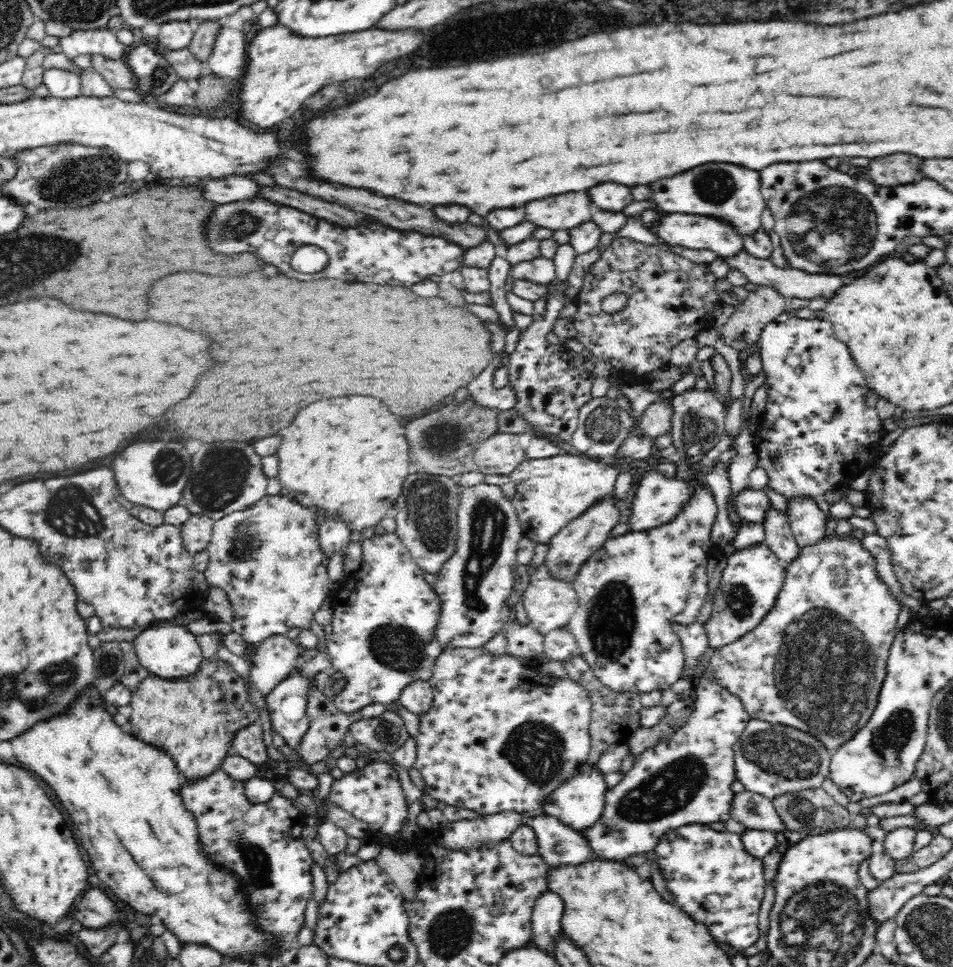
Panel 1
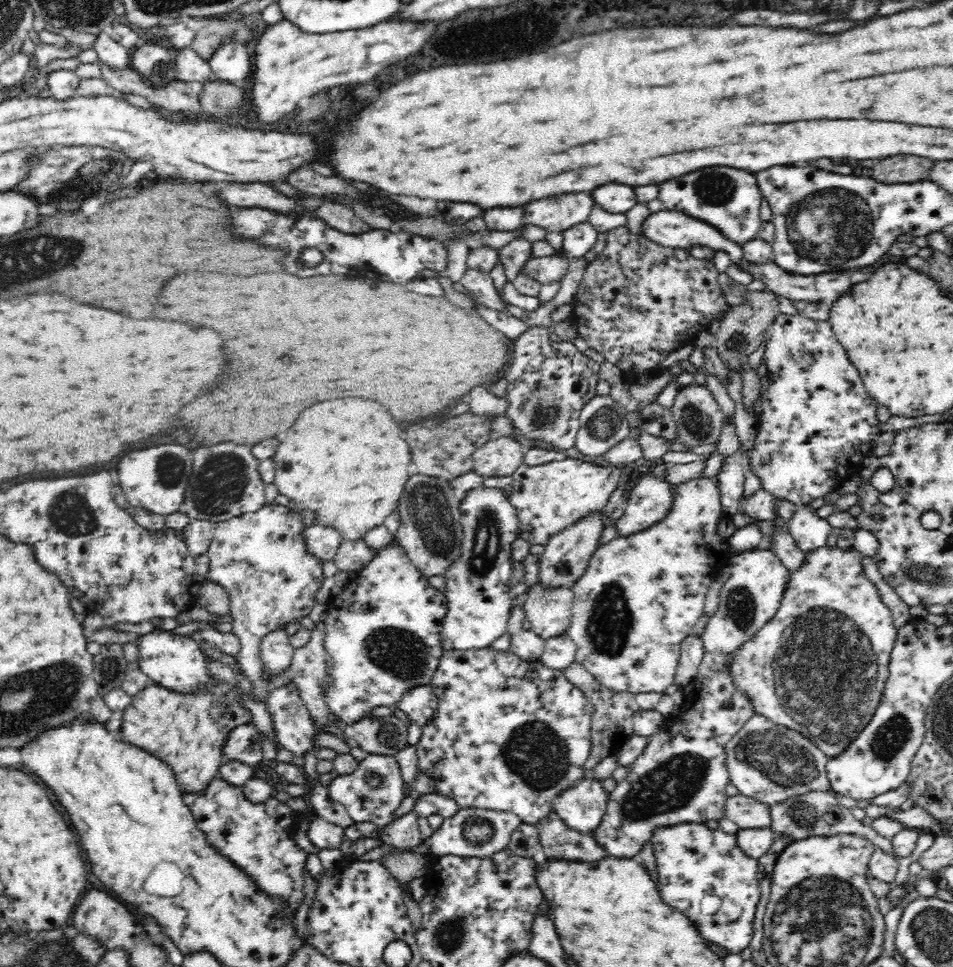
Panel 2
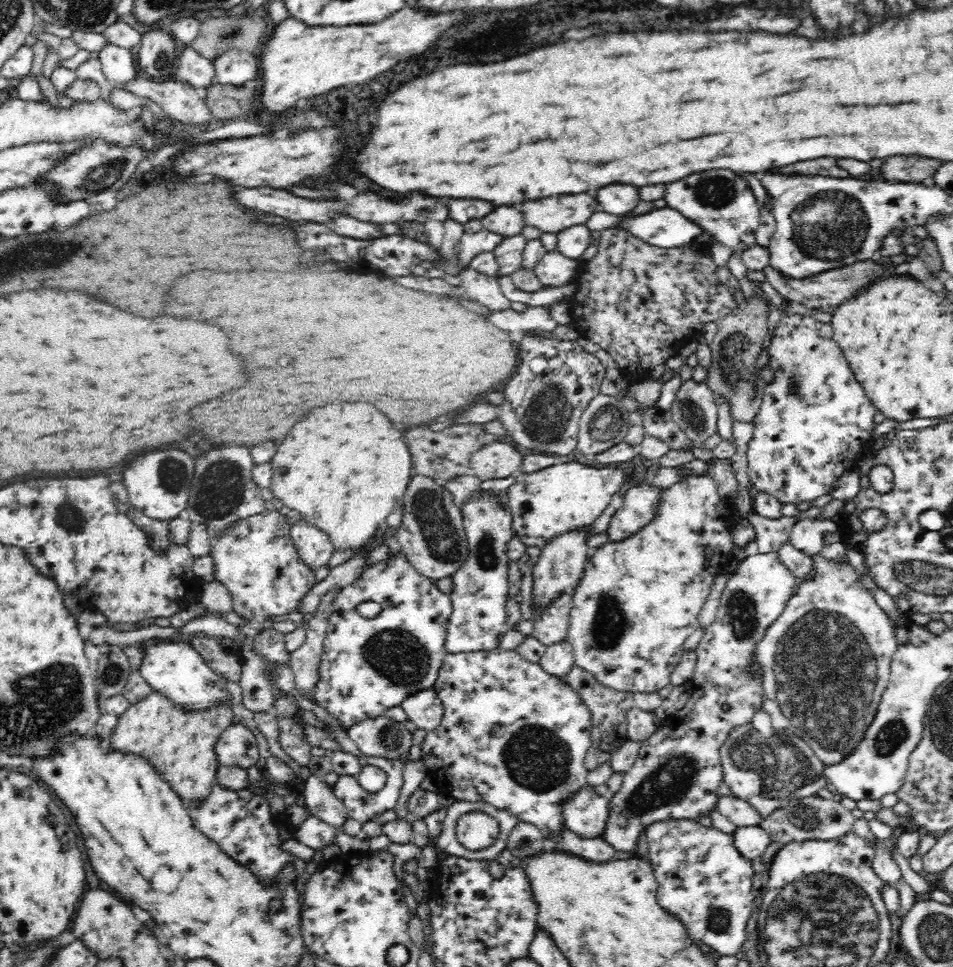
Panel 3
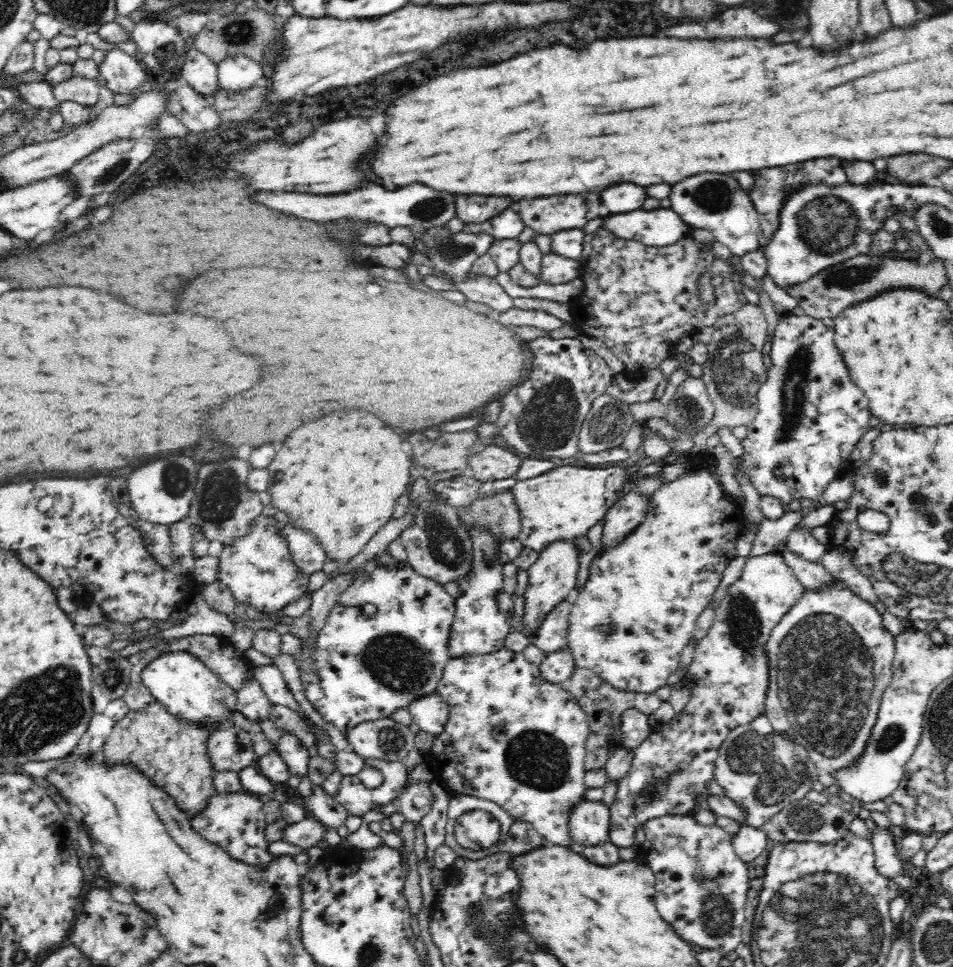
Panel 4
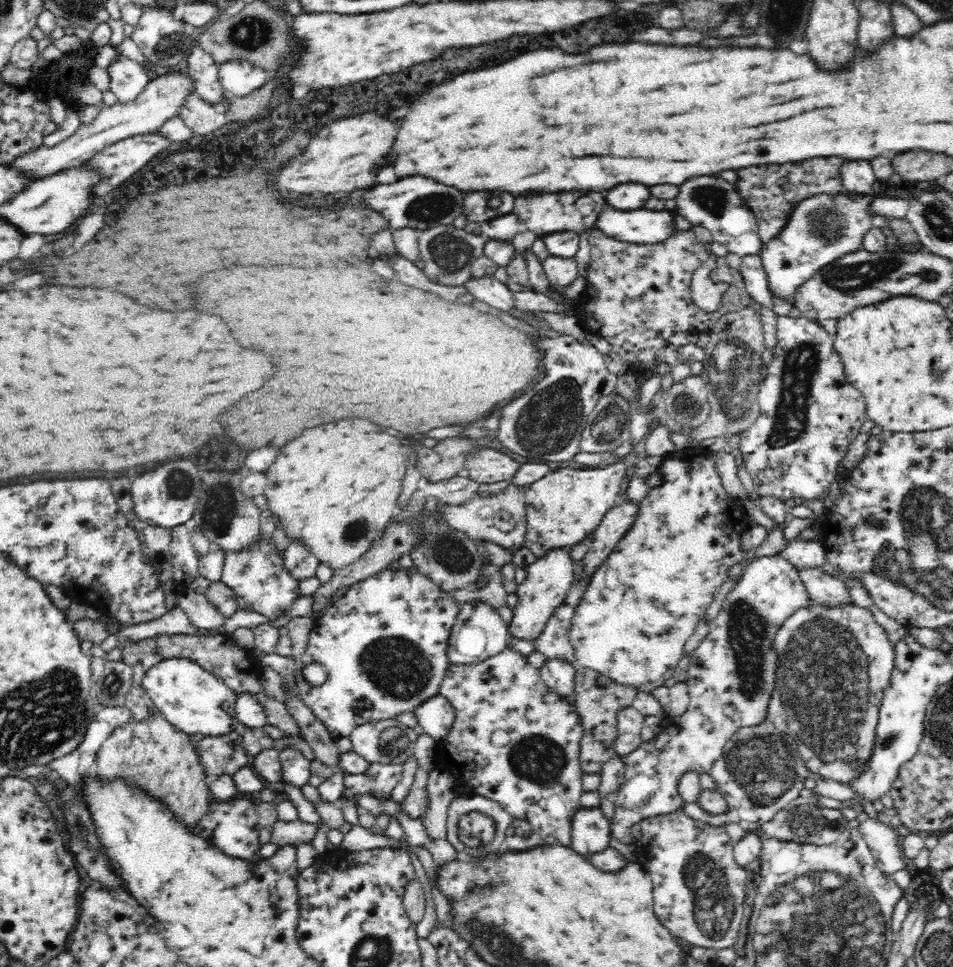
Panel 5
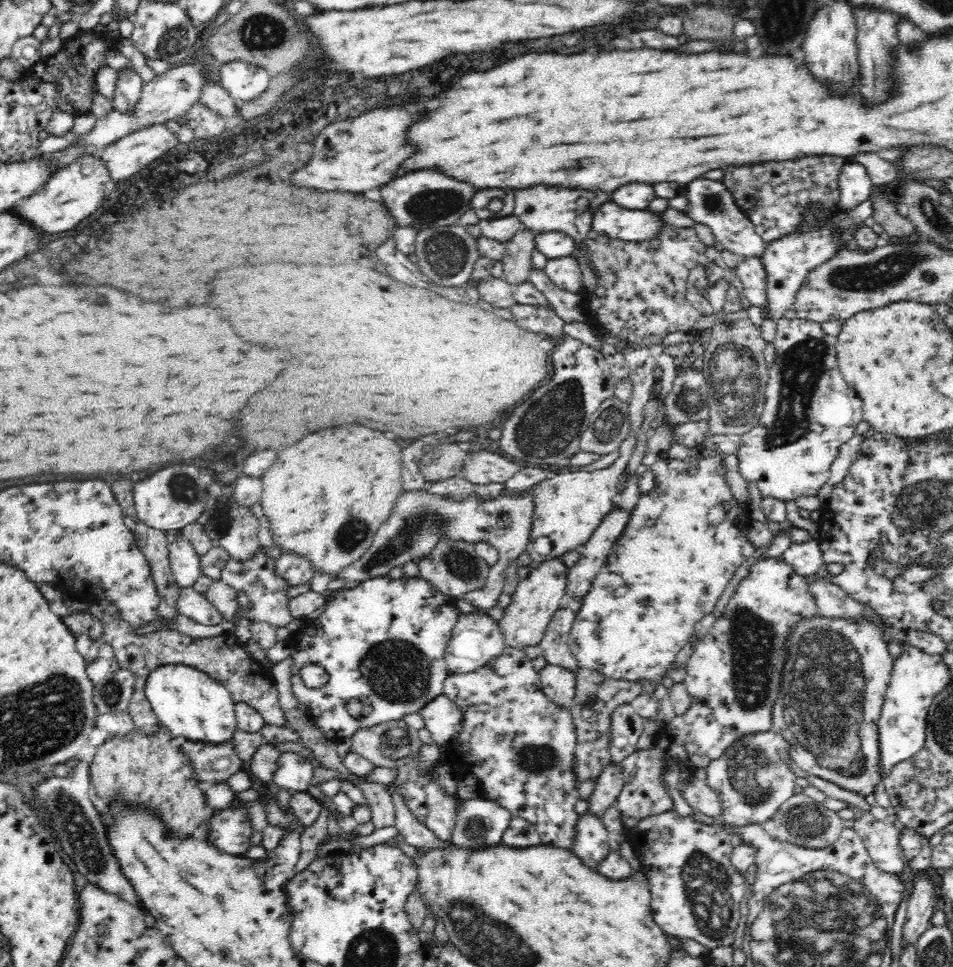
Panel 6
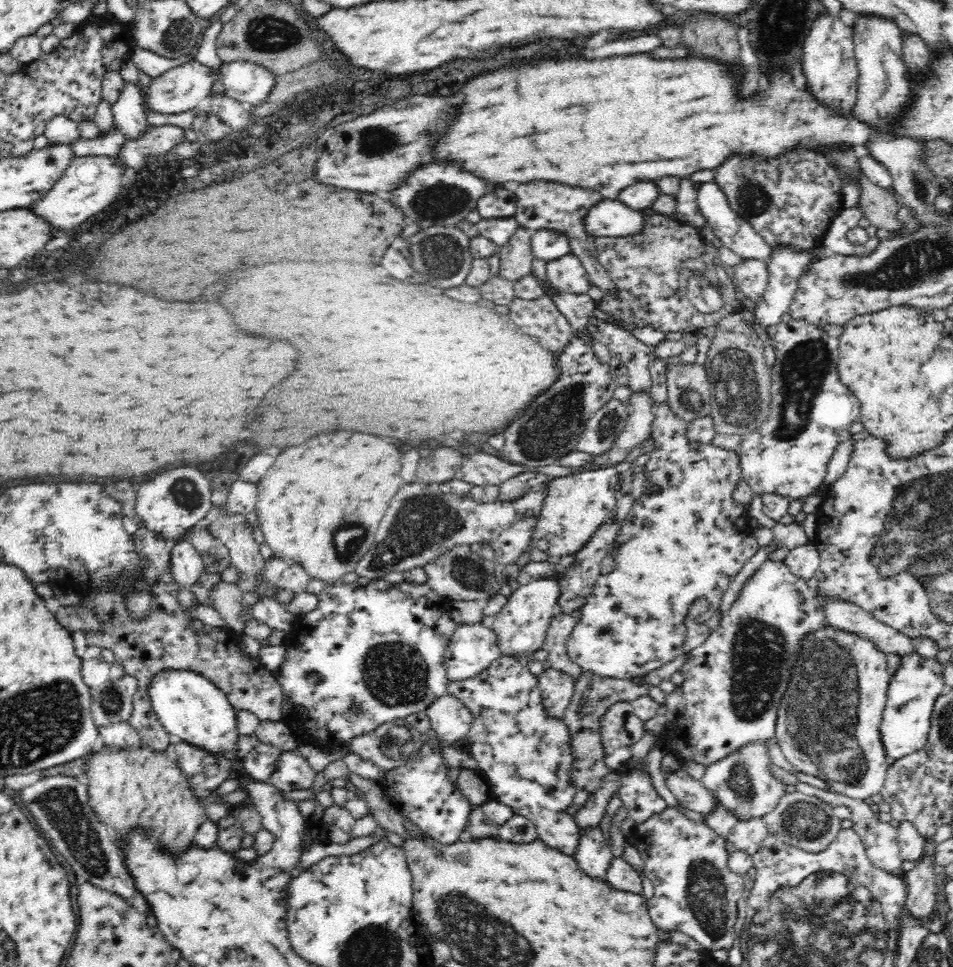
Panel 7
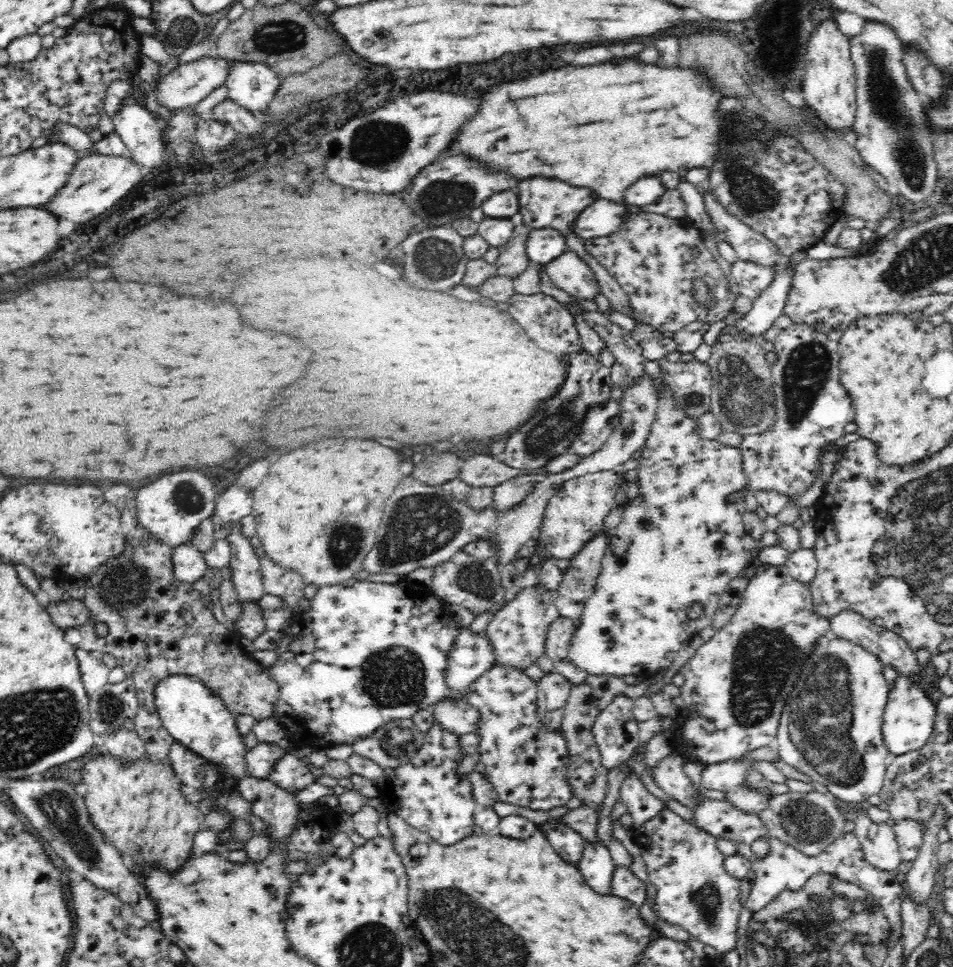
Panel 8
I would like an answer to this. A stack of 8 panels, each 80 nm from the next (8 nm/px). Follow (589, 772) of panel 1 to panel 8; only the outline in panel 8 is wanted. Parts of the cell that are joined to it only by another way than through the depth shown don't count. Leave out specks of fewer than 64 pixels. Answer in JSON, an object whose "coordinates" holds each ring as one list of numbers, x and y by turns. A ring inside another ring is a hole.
{"coordinates":[[600,840,587,841,578,867,593,892,601,896,612,895,612,877,617,866,606,844]]}

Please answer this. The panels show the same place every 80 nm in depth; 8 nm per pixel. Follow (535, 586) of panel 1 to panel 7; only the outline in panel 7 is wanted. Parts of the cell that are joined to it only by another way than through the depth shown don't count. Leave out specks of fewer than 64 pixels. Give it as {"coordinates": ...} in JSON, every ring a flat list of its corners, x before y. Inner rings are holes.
{"coordinates":[[561,613,560,616,553,618,546,634,543,650,548,652,549,667,578,680,583,674,582,668,567,654,567,643,576,624,576,620,569,614]]}

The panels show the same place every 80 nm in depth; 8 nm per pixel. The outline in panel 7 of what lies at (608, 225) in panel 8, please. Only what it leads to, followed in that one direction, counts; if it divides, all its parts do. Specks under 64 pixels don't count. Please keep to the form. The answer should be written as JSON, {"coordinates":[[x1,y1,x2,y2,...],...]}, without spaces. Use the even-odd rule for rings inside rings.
{"coordinates":[[602,200,600,206,592,206,586,218,584,229,595,238,630,236,640,232,645,212,630,210,618,200]]}

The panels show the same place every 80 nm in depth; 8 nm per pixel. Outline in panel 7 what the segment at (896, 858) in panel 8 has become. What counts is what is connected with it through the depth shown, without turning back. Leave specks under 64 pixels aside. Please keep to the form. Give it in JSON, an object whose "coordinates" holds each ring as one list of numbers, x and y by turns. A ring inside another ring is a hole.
{"coordinates":[[796,782,793,784,795,791,803,793,805,795,812,795,825,800,832,804,833,807,836,806,846,806,851,810,851,820,853,822,853,829,858,833,858,836,862,839,864,843,864,848,868,858,874,863,874,866,878,868,887,870,888,872,898,874,901,872,902,857,899,853,898,844,898,831,896,827,891,826,888,822,880,821,876,815,872,812,869,805,865,801,854,800,853,798,840,795,838,793,830,792,830,790,823,790,821,788,816,788,816,786,810,786,805,782]]}

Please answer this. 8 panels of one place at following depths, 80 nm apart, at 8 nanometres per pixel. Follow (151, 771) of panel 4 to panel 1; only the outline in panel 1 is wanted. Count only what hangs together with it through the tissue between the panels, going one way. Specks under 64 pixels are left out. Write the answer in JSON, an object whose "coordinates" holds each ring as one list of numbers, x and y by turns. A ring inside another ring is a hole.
{"coordinates":[[203,661,200,665,200,672,188,680,162,680,160,678,149,676,145,680,140,682,138,689,132,693,131,701,129,702,130,715,128,716,128,727,126,730,132,733,136,739,140,739,144,744,150,744,153,748,158,748,163,752,166,752,168,756,172,757,172,761,176,763,179,774,184,775,186,782,191,783,192,781,203,779,208,775,211,775,218,767,221,766,223,760,230,754,230,748,232,738,240,728,251,725,254,720,258,718,259,712,254,709,254,705,248,699,248,691,246,691,245,680,240,676,236,675,233,668,228,668,223,663]]}

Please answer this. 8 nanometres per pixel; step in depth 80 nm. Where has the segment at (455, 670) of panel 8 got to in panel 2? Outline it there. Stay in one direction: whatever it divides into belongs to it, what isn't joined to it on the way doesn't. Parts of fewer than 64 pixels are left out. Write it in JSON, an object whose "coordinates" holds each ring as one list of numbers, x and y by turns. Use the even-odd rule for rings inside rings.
{"coordinates":[[484,486,469,490,462,496,459,504,460,522,463,527,461,555,445,572,446,588,444,596,448,601,448,614,442,629,444,651,480,651,492,648,492,644,507,634,507,623,511,616,512,598,508,591,508,580,512,574,512,542,518,538,518,517,516,509,508,501,503,489]]}

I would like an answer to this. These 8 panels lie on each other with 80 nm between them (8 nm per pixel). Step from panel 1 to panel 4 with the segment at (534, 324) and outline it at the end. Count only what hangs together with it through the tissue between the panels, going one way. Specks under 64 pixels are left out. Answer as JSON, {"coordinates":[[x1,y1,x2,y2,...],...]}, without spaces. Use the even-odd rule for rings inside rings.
{"coordinates":[[552,336,538,337,534,340,526,342,527,346,533,353,533,361,531,362,531,375,524,380,523,383,516,385,512,390,506,393,506,396,502,398,502,412,500,412,500,418,498,418,499,434,506,441,508,446,512,446,516,452,520,454,526,454,528,458,534,460,566,460,568,462,574,462,576,456,579,454,579,434,582,428,584,419,588,416,588,412,592,409,592,403,595,398,598,398,601,394,606,392,606,388,614,380,615,374,606,365,606,362,596,351,585,347,579,339,572,336,560,336,559,339,552,339]]}

